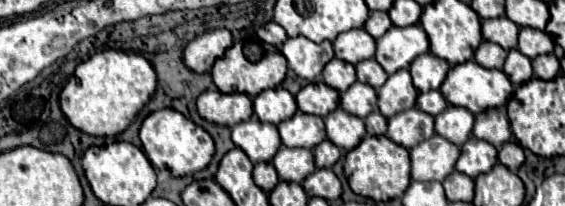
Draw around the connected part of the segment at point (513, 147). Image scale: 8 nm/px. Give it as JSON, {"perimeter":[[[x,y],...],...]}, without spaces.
{"perimeter":[[[506,142],[504,146],[502,146],[502,150],[498,152],[498,160],[500,160],[500,164],[504,164],[506,168],[510,168],[512,172],[516,172],[518,168],[520,168],[520,164],[524,162],[524,150],[522,150],[522,146],[518,144],[518,142]]]}

